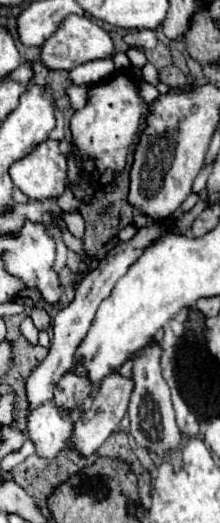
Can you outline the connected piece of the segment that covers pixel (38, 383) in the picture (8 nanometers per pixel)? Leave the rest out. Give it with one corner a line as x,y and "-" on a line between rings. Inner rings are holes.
165,223
165,225
145,225
139,229
139,233
127,241
127,243
117,243
109,253
107,257
89,273
85,273
85,277
81,279
81,283
77,285
75,289
75,299
71,305
67,305
65,309
61,309
53,321
53,343
49,347
49,355
45,357
45,361
29,375
27,379
27,385
25,385
25,393
27,393
27,407
29,411
37,409
39,405
47,403
47,401
53,401
53,389
57,385
57,381
71,369
73,365
73,359
75,359
75,351
81,343
81,339
85,339
89,327
91,327
91,321
95,319
95,313
97,313
97,307
101,305
101,301
111,293
113,285
117,283
119,277
123,277
129,269
129,265
143,253
145,247
149,247
157,237
165,235
167,227
171,223

